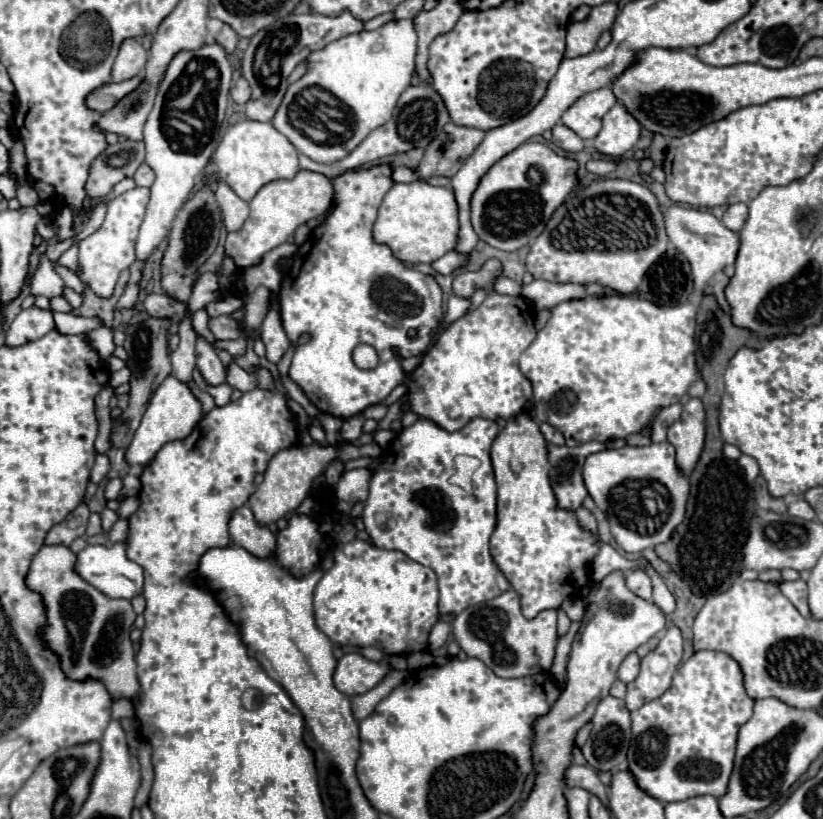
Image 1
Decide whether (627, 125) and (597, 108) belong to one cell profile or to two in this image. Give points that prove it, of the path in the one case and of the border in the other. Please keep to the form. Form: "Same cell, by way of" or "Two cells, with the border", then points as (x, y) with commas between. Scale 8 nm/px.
Two cells, with the border (589, 144), (600, 132), (604, 115), (617, 102)

